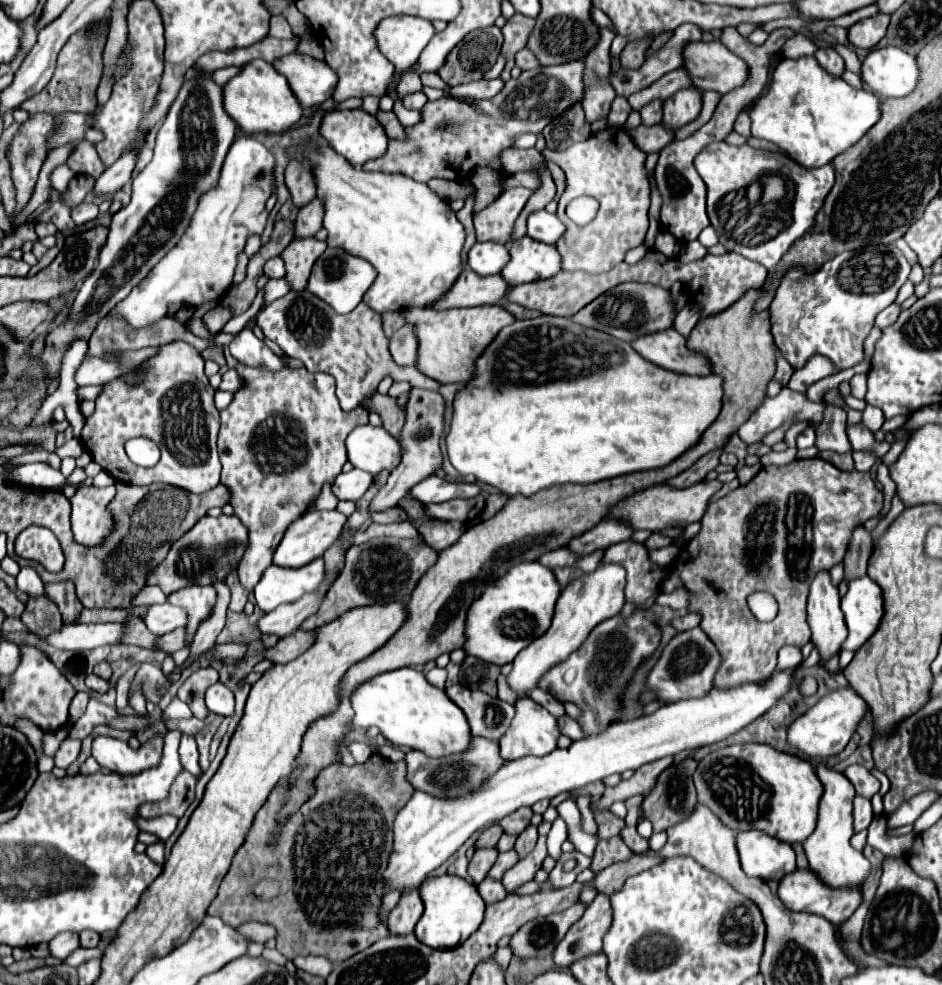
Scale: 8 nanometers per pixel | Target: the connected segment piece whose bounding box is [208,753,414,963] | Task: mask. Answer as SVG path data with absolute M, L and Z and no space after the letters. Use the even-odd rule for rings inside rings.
M378 753L370 755L370 759L362 765L332 763L330 767L320 769L320 775L314 777L314 795L308 797L308 803L304 803L300 811L292 813L292 817L282 823L278 821L278 813L286 803L290 787L298 779L298 775L300 771L294 769L290 777L278 781L278 785L272 789L268 801L258 811L252 829L246 835L246 841L236 851L216 899L208 907L208 915L224 919L224 923L230 923L230 927L236 927L244 921L274 925L278 933L276 949L288 959L294 959L298 955L320 955L332 963L340 963L368 949L372 943L390 933L388 919L380 919L384 891L382 869L386 869L388 865L394 843L394 817L404 807L404 803L408 803L414 787L406 779L404 761L392 763ZM260 875L280 879L282 889L278 899L258 901L252 895L252 883L256 883Z

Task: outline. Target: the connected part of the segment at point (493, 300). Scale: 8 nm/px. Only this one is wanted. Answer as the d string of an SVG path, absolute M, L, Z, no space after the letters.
M464 269L464 275L456 281L456 287L448 291L444 303L436 303L438 309L450 307L478 307L478 305L498 305L510 291L510 285L502 275L482 277L472 269Z

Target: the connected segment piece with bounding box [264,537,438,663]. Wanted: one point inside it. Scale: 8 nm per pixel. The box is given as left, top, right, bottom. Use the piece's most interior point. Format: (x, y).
(383, 570)

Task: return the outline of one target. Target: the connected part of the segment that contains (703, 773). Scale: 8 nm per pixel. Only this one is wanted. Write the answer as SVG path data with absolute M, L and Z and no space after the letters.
M760 743L712 751L698 763L694 785L700 803L710 807L726 827L732 827L734 831L760 829L784 843L804 843L812 835L824 791L808 761Z

